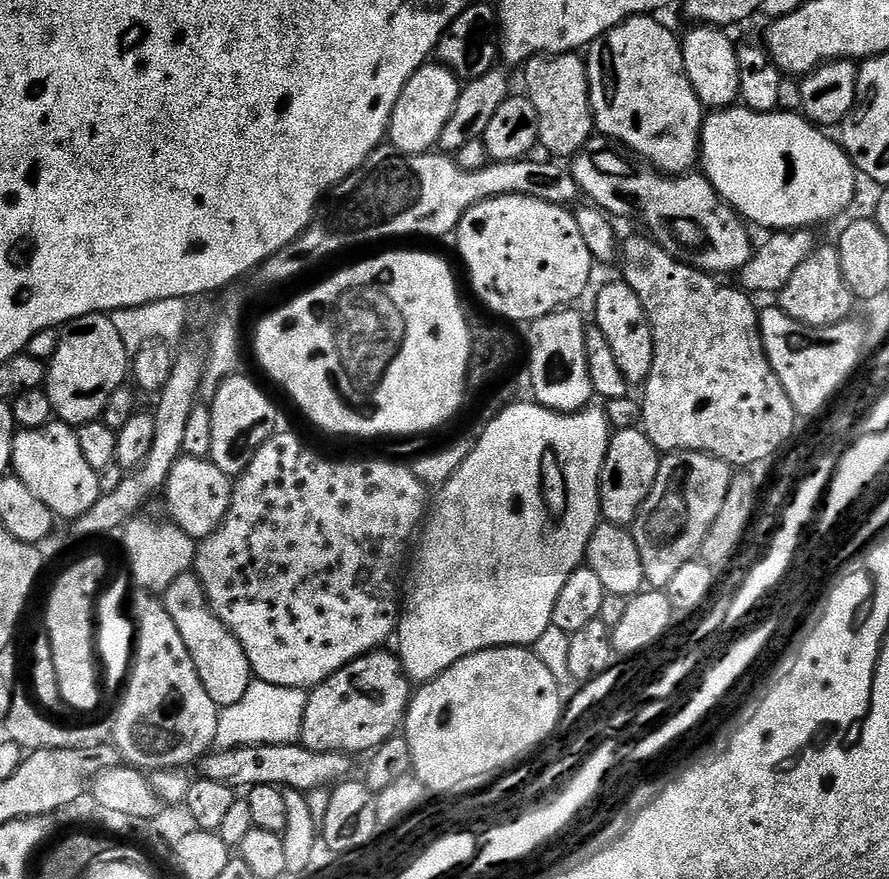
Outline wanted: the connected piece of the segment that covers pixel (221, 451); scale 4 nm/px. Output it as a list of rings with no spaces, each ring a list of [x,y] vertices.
[[[233,374],[219,381],[216,394],[210,399],[212,421],[210,422],[210,450],[212,464],[230,478],[248,469],[254,454],[278,431],[276,408],[272,400],[252,380],[241,374]]]

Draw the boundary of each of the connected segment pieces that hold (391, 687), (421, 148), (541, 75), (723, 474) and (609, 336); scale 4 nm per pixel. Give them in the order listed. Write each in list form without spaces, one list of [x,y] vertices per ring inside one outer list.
[[[388,650],[367,652],[354,662],[342,666],[330,678],[326,678],[308,692],[308,701],[304,707],[304,717],[300,727],[299,743],[311,752],[339,752],[353,754],[364,752],[370,754],[378,746],[382,746],[392,736],[401,731],[404,714],[408,710],[410,699],[410,681],[400,665],[399,655],[388,653]]]
[[[429,62],[412,75],[394,106],[394,114],[388,123],[387,139],[391,147],[405,156],[422,156],[431,153],[440,143],[440,135],[454,106],[460,97],[461,81],[449,68],[439,62]]]
[[[563,52],[560,56],[533,56],[523,65],[522,71],[528,83],[527,98],[534,102],[534,111],[538,114],[539,147],[544,147],[549,152],[545,153],[552,158],[575,157],[594,136],[585,57],[574,52]]]
[[[670,452],[661,459],[658,478],[654,478],[654,486],[630,526],[634,546],[638,546],[638,558],[642,558],[645,581],[653,589],[667,589],[670,578],[674,578],[686,562],[697,559],[710,526],[714,526],[714,518],[718,518],[718,510],[722,510],[722,502],[726,502],[733,475],[733,465],[706,452]]]
[[[623,282],[606,285],[596,296],[594,324],[602,330],[606,342],[610,342],[610,350],[618,362],[618,370],[622,370],[629,385],[643,385],[654,362],[654,338],[648,315],[638,294],[634,294],[634,290],[630,290],[630,286]]]

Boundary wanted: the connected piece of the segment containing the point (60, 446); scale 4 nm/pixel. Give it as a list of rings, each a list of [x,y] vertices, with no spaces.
[[[53,422],[45,428],[26,428],[17,431],[12,443],[11,471],[26,486],[30,486],[41,502],[61,521],[74,522],[100,501],[100,473],[90,470],[82,449],[78,447],[76,428]]]

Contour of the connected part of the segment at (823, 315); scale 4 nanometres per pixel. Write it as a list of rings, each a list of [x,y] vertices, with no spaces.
[[[818,246],[814,249],[810,258],[806,258],[806,262],[794,270],[790,282],[786,282],[778,294],[778,307],[808,328],[829,328],[842,323],[853,315],[852,304],[854,305],[852,291],[846,286],[846,278],[842,278],[842,262],[832,246]]]

